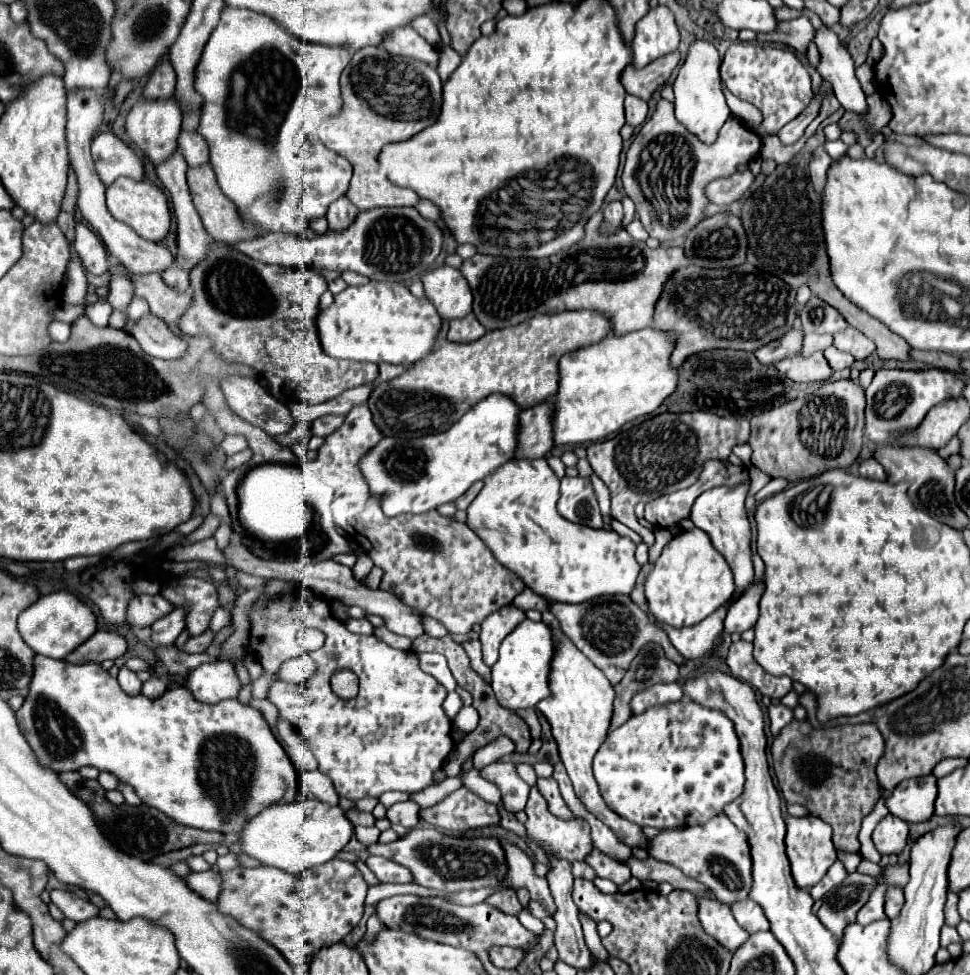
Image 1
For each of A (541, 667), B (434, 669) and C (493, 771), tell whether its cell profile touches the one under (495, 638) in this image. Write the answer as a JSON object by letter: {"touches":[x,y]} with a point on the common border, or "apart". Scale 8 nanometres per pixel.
{"A":{"touches":[502,640]},"B":"apart","C":"apart"}

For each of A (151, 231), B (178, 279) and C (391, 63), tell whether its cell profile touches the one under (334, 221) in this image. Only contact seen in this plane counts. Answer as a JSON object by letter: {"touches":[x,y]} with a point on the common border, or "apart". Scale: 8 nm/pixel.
{"A":"apart","B":"apart","C":{"touches":[352,202]}}

